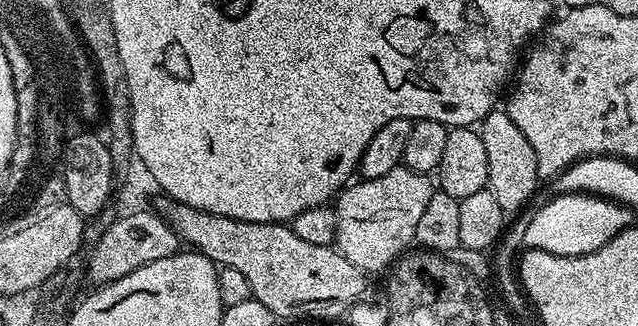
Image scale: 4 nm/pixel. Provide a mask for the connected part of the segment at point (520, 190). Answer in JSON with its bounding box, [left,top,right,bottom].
[478,107,541,215]

